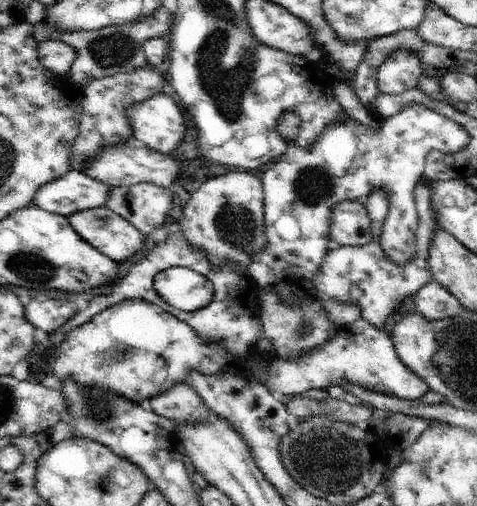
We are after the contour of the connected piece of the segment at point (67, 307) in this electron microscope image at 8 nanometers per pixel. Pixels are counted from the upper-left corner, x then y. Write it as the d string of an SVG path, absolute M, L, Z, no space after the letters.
M32 298L24 307L28 322L40 330L50 334L58 328L62 328L76 312L78 308L74 301L48 299L36 300Z

